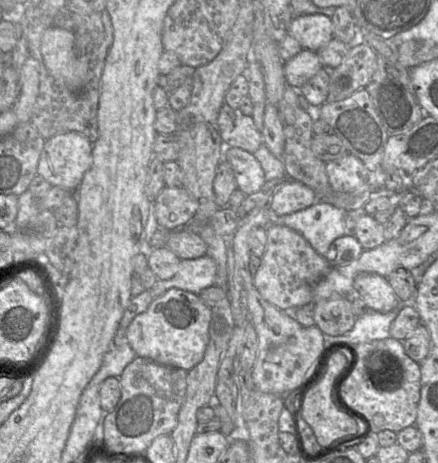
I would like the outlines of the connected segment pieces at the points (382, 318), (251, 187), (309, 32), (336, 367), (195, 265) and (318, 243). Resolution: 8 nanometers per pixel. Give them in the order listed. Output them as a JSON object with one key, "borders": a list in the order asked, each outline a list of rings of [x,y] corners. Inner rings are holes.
{"borders":[[[[397,309],[386,313],[367,312],[356,319],[354,327],[348,333],[340,336],[326,335],[326,343],[330,341],[346,341],[357,346],[358,344],[389,338],[391,324],[397,314]]],[[[225,147],[223,159],[232,167],[237,187],[247,196],[266,182],[264,170],[255,156],[238,147]]],[[[323,14],[295,15],[289,35],[300,43],[302,49],[317,51],[333,38],[332,20]]],[[[332,352],[324,374],[305,396],[302,416],[321,445],[357,431],[355,420],[339,411],[331,400],[333,380],[344,365],[343,354]]],[[[208,255],[196,259],[181,259],[177,273],[168,280],[157,279],[150,289],[154,298],[171,288],[199,294],[203,289],[216,285],[216,262]]],[[[317,201],[303,210],[275,216],[273,224],[284,225],[300,233],[314,250],[325,257],[331,243],[347,234],[347,212]]]]}

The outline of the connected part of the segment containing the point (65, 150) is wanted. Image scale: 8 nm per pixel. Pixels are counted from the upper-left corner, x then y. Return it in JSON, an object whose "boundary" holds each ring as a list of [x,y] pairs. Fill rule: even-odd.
{"boundary":[[[69,131],[45,140],[37,174],[52,186],[76,191],[92,164],[93,144],[83,134]]]}

